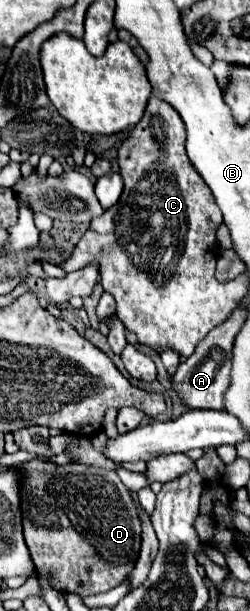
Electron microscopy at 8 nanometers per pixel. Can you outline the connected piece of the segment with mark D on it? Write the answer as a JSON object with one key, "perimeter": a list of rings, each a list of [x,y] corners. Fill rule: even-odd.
{"perimeter":[[[31,460],[23,464],[25,480],[21,488],[21,508],[23,508],[23,534],[35,564],[37,576],[47,578],[51,588],[63,594],[101,594],[119,586],[139,558],[141,548],[141,522],[137,516],[135,502],[129,496],[129,490],[119,482],[119,476],[113,470],[65,464],[55,466],[51,462]]]}

